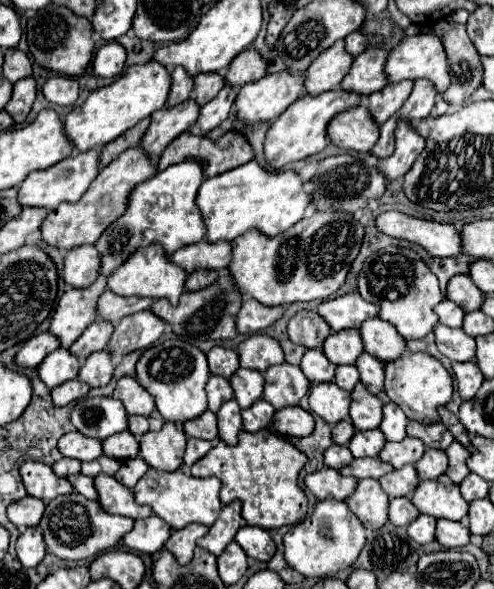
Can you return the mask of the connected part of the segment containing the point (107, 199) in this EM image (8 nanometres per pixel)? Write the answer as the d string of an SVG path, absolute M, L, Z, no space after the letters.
M140 147L126 149L98 173L98 177L94 179L94 185L90 185L82 201L76 201L74 205L62 203L58 205L58 209L52 209L52 213L44 217L40 227L42 239L50 247L66 249L66 251L80 245L96 243L98 237L102 235L102 229L106 229L112 221L116 221L124 213L130 189L134 189L134 185L138 185L140 181L146 181L154 173L156 173L156 165L150 161L150 157L146 157L146 153Z

